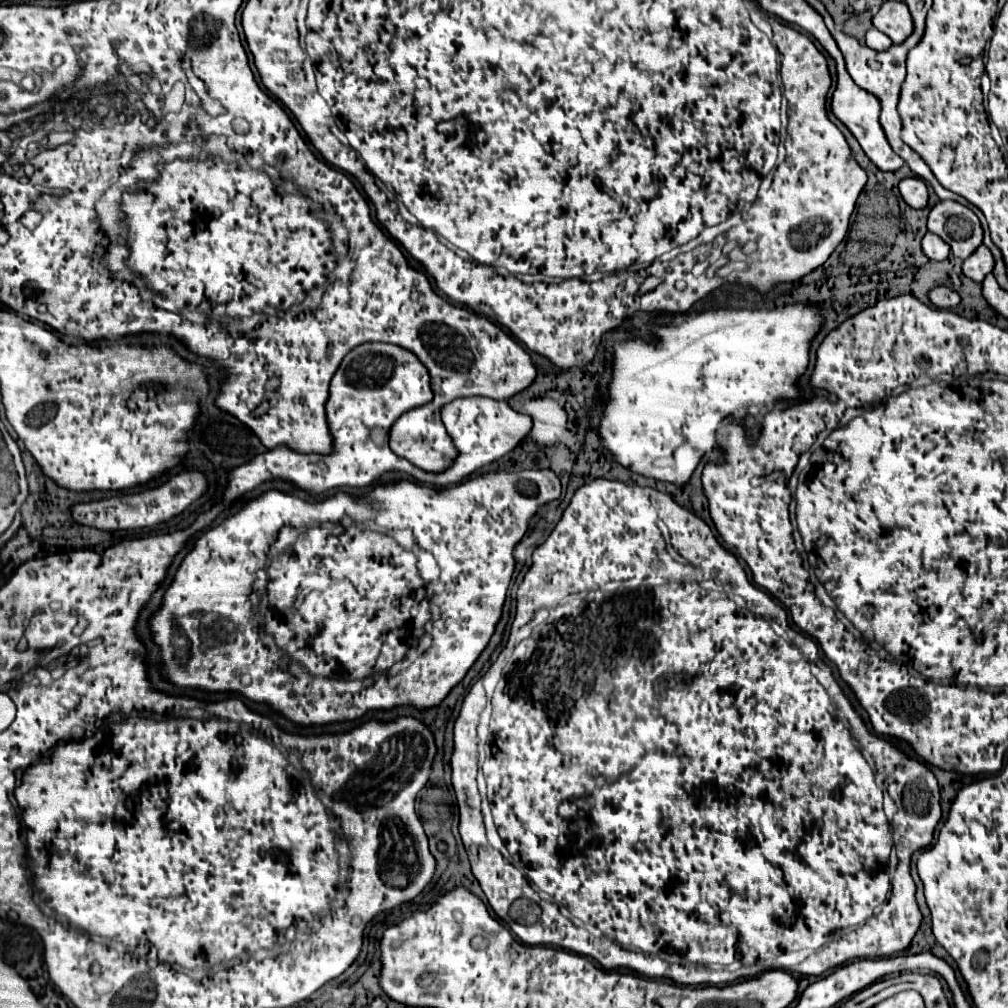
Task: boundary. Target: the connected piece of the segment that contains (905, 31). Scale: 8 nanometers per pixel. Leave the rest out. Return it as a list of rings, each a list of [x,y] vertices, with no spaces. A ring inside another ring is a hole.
[[[885,1],[871,19],[873,27],[885,33],[893,43],[901,43],[911,35],[913,21],[905,3]]]

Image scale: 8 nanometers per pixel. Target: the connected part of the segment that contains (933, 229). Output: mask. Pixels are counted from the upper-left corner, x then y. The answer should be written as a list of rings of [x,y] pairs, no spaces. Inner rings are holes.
[[[939,201],[929,211],[927,231],[943,237],[951,247],[951,253],[959,259],[965,259],[983,243],[983,231],[977,215],[957,203],[957,201]]]

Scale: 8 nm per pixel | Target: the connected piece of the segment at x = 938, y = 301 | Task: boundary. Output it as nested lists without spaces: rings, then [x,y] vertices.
[[[933,287],[927,293],[927,297],[929,297],[931,305],[935,305],[939,309],[951,309],[951,307],[959,305],[959,295],[949,287]]]

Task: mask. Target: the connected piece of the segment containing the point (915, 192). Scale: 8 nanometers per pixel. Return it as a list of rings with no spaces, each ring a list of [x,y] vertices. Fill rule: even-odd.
[[[917,177],[901,179],[899,193],[909,207],[927,207],[927,187],[921,179],[917,179]]]

